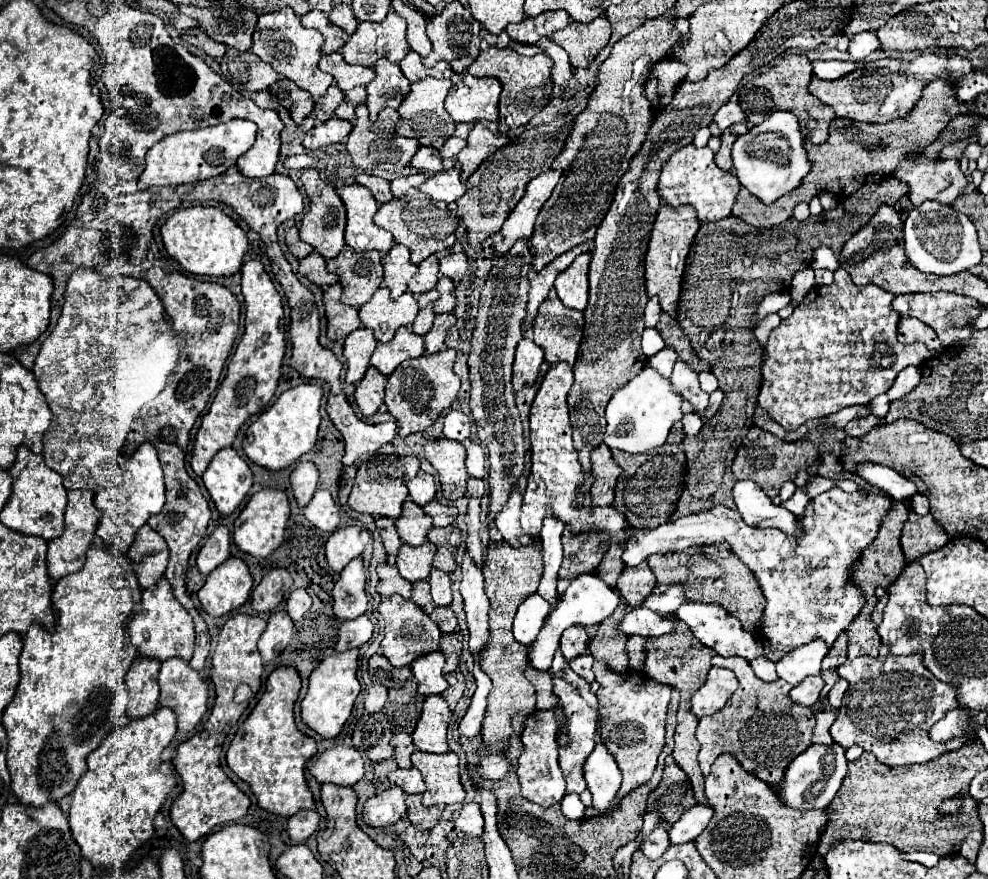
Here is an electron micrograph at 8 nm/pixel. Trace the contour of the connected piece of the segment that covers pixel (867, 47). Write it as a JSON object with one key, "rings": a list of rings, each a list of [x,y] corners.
{"rings":[[[861,32],[849,44],[849,54],[857,62],[863,62],[875,50],[879,50],[879,40],[877,40],[875,32]]]}

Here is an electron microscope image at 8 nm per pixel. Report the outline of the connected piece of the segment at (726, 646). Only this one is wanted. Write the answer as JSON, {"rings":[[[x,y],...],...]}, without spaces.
{"rings":[[[683,602],[683,606],[679,606],[679,610],[673,612],[673,616],[681,622],[685,622],[691,632],[699,638],[699,642],[703,642],[705,646],[713,648],[719,656],[741,656],[747,662],[751,662],[753,658],[759,658],[763,654],[763,644],[759,640],[757,634],[743,630],[741,622],[737,618],[733,618],[731,614],[727,614],[721,606],[715,604],[703,604],[703,602]]]}

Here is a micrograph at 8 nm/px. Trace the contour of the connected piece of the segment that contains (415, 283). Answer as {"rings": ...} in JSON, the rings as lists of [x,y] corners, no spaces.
{"rings":[[[435,256],[425,258],[419,264],[419,272],[415,274],[415,278],[411,278],[409,282],[409,290],[413,294],[423,294],[435,288],[435,282],[439,280],[439,260]]]}

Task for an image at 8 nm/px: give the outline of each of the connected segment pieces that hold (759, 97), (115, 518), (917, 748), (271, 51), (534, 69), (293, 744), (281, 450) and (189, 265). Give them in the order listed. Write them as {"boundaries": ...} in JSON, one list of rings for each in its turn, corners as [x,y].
{"boundaries":[[[[797,54],[785,56],[775,66],[771,66],[771,70],[767,70],[765,74],[759,74],[757,78],[749,80],[741,88],[739,106],[747,114],[747,120],[753,124],[761,124],[775,110],[787,110],[799,118],[801,132],[807,140],[811,140],[813,144],[823,144],[823,142],[827,142],[827,136],[829,136],[827,128],[829,128],[831,120],[835,120],[837,116],[831,106],[823,104],[819,98],[809,94],[807,86],[811,82],[811,78],[813,78],[813,66],[807,56],[797,56]]],[[[145,442],[141,444],[135,454],[131,454],[129,458],[121,456],[121,470],[123,470],[123,482],[99,492],[95,496],[95,508],[101,512],[101,520],[99,520],[99,528],[97,528],[97,536],[103,542],[111,542],[115,538],[119,538],[125,548],[131,546],[135,532],[153,516],[159,514],[163,510],[163,502],[165,502],[165,484],[163,484],[163,470],[157,458],[157,450]]],[[[889,654],[889,656],[885,656],[885,660],[881,660],[881,658],[883,656],[877,656],[877,658],[861,656],[857,660],[841,664],[839,676],[849,682],[849,690],[845,692],[843,704],[837,710],[837,720],[831,726],[833,740],[843,748],[861,746],[865,752],[875,754],[875,758],[887,766],[907,766],[907,760],[923,760],[923,748],[961,748],[963,746],[961,738],[955,738],[947,744],[937,744],[927,734],[927,730],[937,720],[941,720],[945,716],[945,712],[959,708],[959,702],[955,698],[957,690],[953,686],[937,680],[923,666],[921,654],[911,654],[911,656]]],[[[281,8],[277,12],[267,12],[267,14],[259,16],[259,22],[253,32],[251,52],[257,54],[263,62],[271,64],[277,74],[293,80],[299,88],[307,90],[313,98],[319,98],[327,92],[327,88],[333,82],[333,76],[323,74],[317,66],[317,62],[321,58],[321,42],[323,42],[321,38],[323,36],[317,30],[305,28],[293,10]]],[[[487,48],[479,54],[479,58],[469,66],[467,72],[471,76],[493,76],[501,82],[503,92],[499,98],[499,120],[507,124],[507,128],[515,130],[519,126],[525,126],[537,112],[541,112],[549,104],[549,94],[553,90],[551,66],[551,58],[541,52],[527,58],[511,48]]],[[[277,668],[267,678],[265,692],[249,718],[239,726],[229,750],[227,766],[251,786],[257,804],[277,816],[291,818],[301,810],[315,810],[315,800],[305,782],[305,764],[317,754],[315,740],[303,736],[295,726],[293,704],[301,690],[295,668]]],[[[299,384],[283,392],[271,408],[267,408],[257,422],[247,428],[247,440],[243,442],[243,452],[247,458],[267,470],[283,470],[297,462],[303,454],[313,450],[319,430],[319,406],[323,390],[317,384]]],[[[193,206],[175,212],[161,226],[161,238],[167,254],[173,260],[177,260],[183,266],[183,270],[199,276],[237,274],[249,246],[245,232],[219,208],[209,208],[209,206]]]]}

